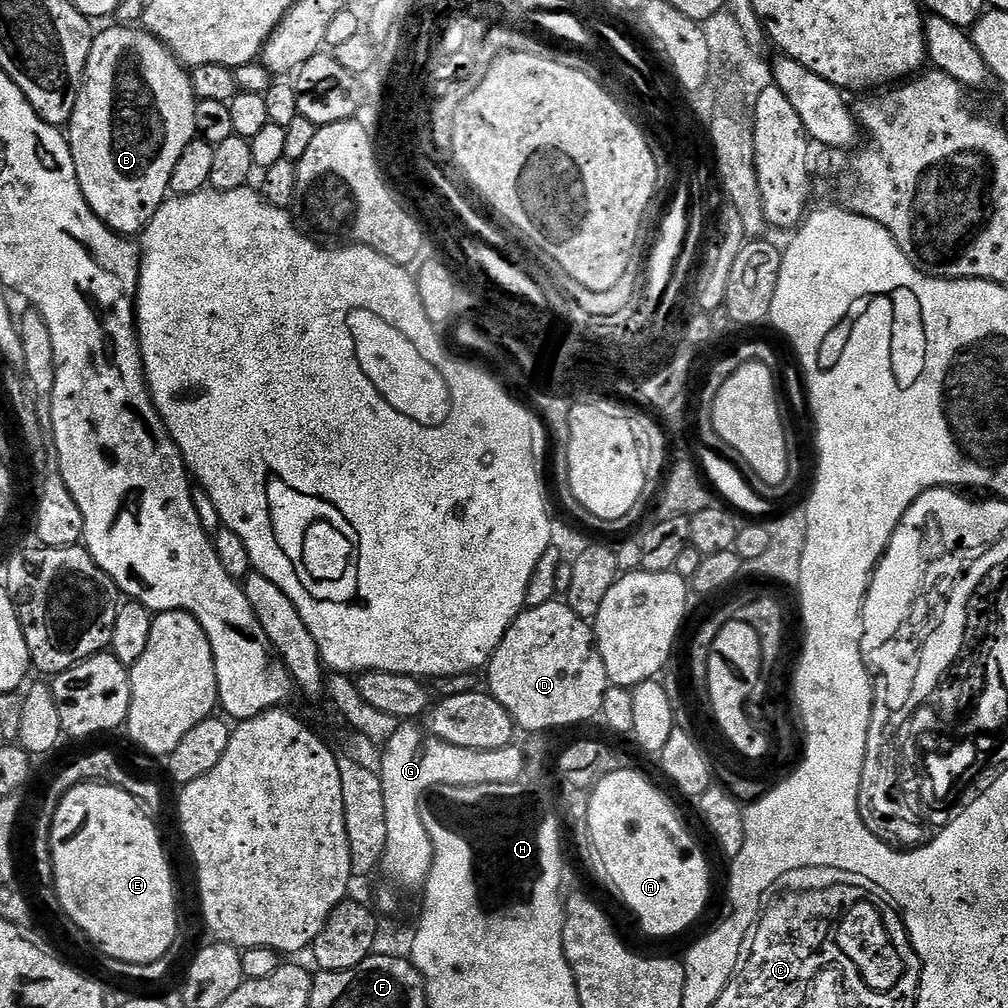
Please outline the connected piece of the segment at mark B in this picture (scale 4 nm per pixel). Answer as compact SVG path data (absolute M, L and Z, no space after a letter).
M140 26L115 27L108 28L105 32L97 31L93 35L90 58L86 58L86 70L80 83L80 92L76 96L74 114L66 125L66 139L74 158L78 186L82 190L90 210L94 210L94 214L107 228L111 228L113 232L125 238L132 238L135 237L135 232L136 235L143 233L144 228L154 218L156 211L164 205L170 192L170 174L174 174L174 165L177 164L178 157L182 155L182 150L186 150L186 146L190 146L190 142L197 139L196 127L194 126L194 110L197 99L190 86L189 69L172 55L172 51L157 36L145 32Z

